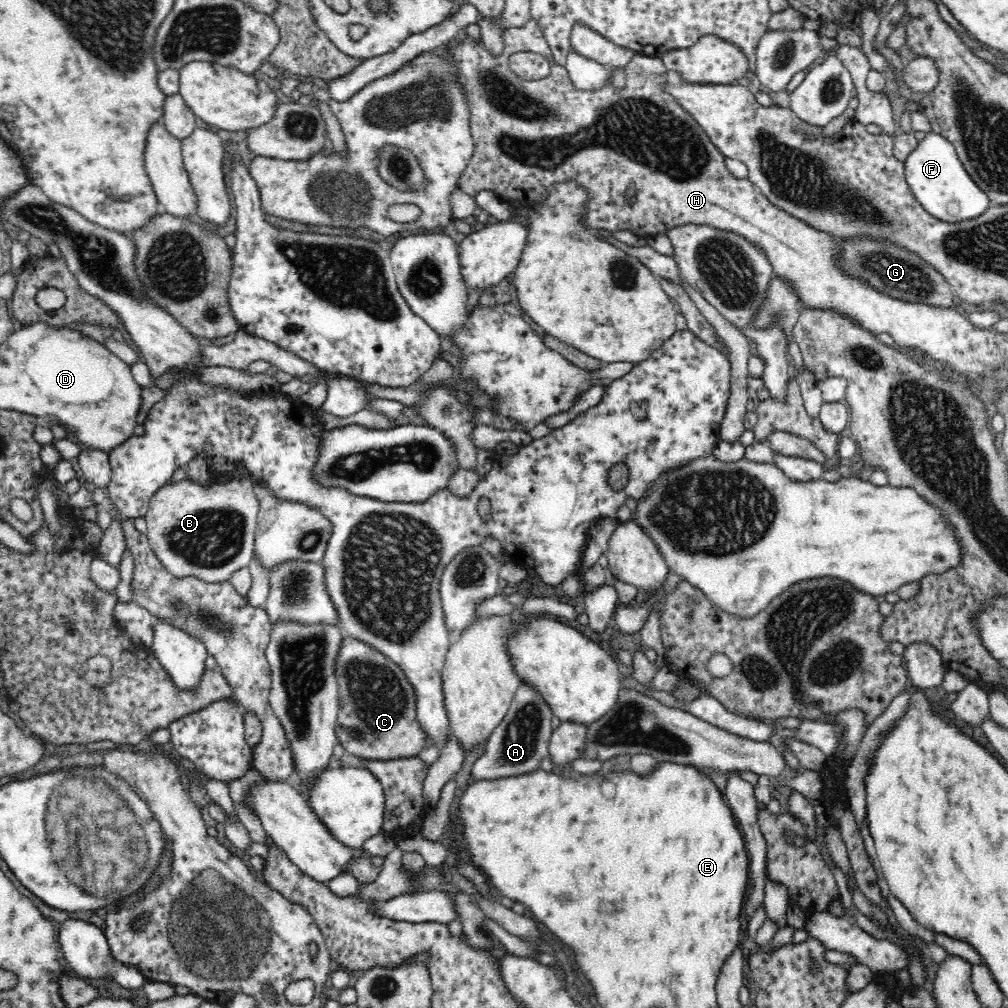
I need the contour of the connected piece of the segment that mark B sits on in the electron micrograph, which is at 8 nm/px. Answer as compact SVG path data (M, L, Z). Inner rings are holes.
M234 476L225 487L215 487L212 485L204 486L194 481L191 478L182 480L168 480L154 492L154 496L150 499L149 510L147 511L145 520L147 523L147 537L151 544L151 549L156 553L156 556L162 561L162 564L174 575L180 578L186 576L194 576L204 582L224 582L229 575L240 568L249 566L255 552L255 532L257 529L257 519L259 514L259 504L256 494L253 491L253 481L248 476Z

